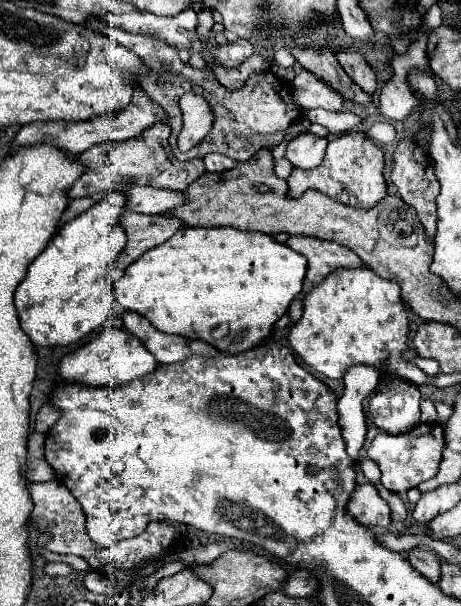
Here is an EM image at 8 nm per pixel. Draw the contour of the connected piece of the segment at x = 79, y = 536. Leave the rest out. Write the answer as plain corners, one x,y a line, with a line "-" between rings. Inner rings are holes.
51,480
51,482
41,482
41,484
29,484
29,494
33,498
33,512
31,512
31,522
33,526
41,532
41,534
51,534
51,540
45,544
45,548
49,548
51,552
57,554
75,554
81,556
89,562
89,566
95,572
107,574
113,572
113,558
105,560
105,552
107,548
99,546
97,542
93,542
87,532
85,532
85,514
81,510
81,504
73,498
73,494
69,492
69,488
65,484
61,484
59,480

